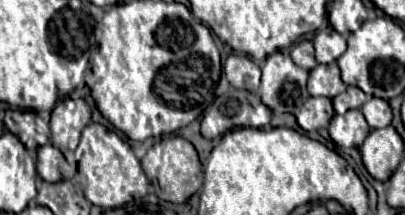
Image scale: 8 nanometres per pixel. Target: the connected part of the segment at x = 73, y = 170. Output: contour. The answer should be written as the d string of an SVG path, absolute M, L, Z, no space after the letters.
M45 144L45 146L39 148L39 156L37 156L37 172L39 172L39 176L41 176L45 182L59 182L59 180L72 181L72 178L74 180L74 176L75 180L79 180L76 176L79 176L79 160L81 160L81 156L77 160L76 166L71 166L61 151L57 151L55 148L53 144Z

